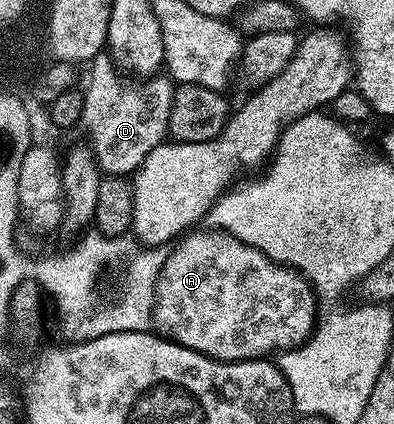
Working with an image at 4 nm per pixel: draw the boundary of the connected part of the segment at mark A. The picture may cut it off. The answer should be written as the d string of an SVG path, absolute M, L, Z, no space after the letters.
M195 233L189 234L186 237L188 239L183 238L181 242L177 244L179 247L176 248L175 251L171 250L169 254L167 254L166 264L163 265L161 271L159 271L158 281L154 284L154 318L152 323L156 328L158 335L179 343L181 347L187 347L193 351L199 351L201 355L207 355L209 359L220 359L223 361L261 359L269 356L269 351L274 351L273 353L281 353L283 351L299 347L306 342L316 326L313 295L315 292L312 290L311 284L307 282L301 274L295 273L289 266L272 262L268 256L264 253L260 253L255 247L249 247L246 243L239 242L229 234L194 234Z

